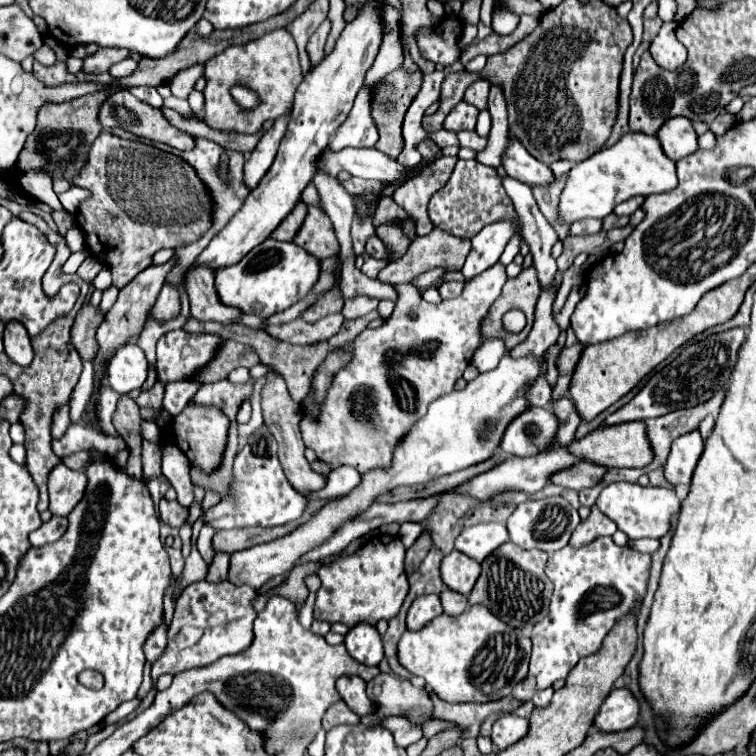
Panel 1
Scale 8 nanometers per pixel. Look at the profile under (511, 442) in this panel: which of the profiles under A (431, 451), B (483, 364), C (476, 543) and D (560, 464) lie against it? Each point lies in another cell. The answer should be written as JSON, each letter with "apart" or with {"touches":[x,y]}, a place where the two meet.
{"A":{"touches":[508,424]},"B":"apart","C":"apart","D":{"touches":[529,455]}}

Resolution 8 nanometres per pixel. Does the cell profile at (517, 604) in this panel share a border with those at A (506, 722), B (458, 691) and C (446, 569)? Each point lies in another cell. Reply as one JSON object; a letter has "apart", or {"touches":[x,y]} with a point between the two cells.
{"A":"apart","B":{"touches":[500,618]},"C":{"touches":[476,580]}}

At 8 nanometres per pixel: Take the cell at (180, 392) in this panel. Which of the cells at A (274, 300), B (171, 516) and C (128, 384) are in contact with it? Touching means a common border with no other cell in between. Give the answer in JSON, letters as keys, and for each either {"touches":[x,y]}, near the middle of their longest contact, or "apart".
{"A":"apart","B":"apart","C":"apart"}

